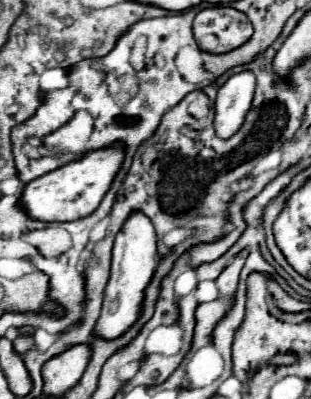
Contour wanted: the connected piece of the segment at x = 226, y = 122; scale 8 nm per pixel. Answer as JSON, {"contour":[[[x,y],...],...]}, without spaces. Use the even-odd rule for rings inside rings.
{"contour":[[[250,71],[232,75],[218,91],[214,101],[214,131],[220,139],[232,137],[250,111],[256,79]]]}

